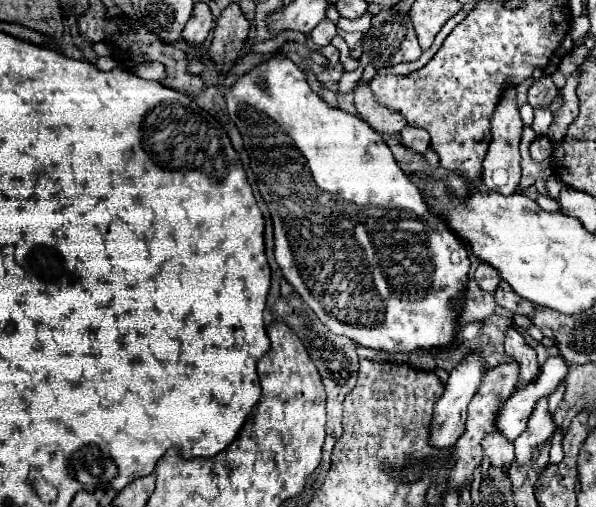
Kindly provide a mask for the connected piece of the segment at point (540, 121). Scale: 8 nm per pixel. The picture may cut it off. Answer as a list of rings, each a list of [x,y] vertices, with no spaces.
[[[538,108],[538,110],[534,110],[532,128],[536,130],[538,136],[544,136],[544,134],[548,134],[548,128],[550,128],[552,120],[554,120],[554,118],[552,118],[552,114],[550,114],[548,108]]]

